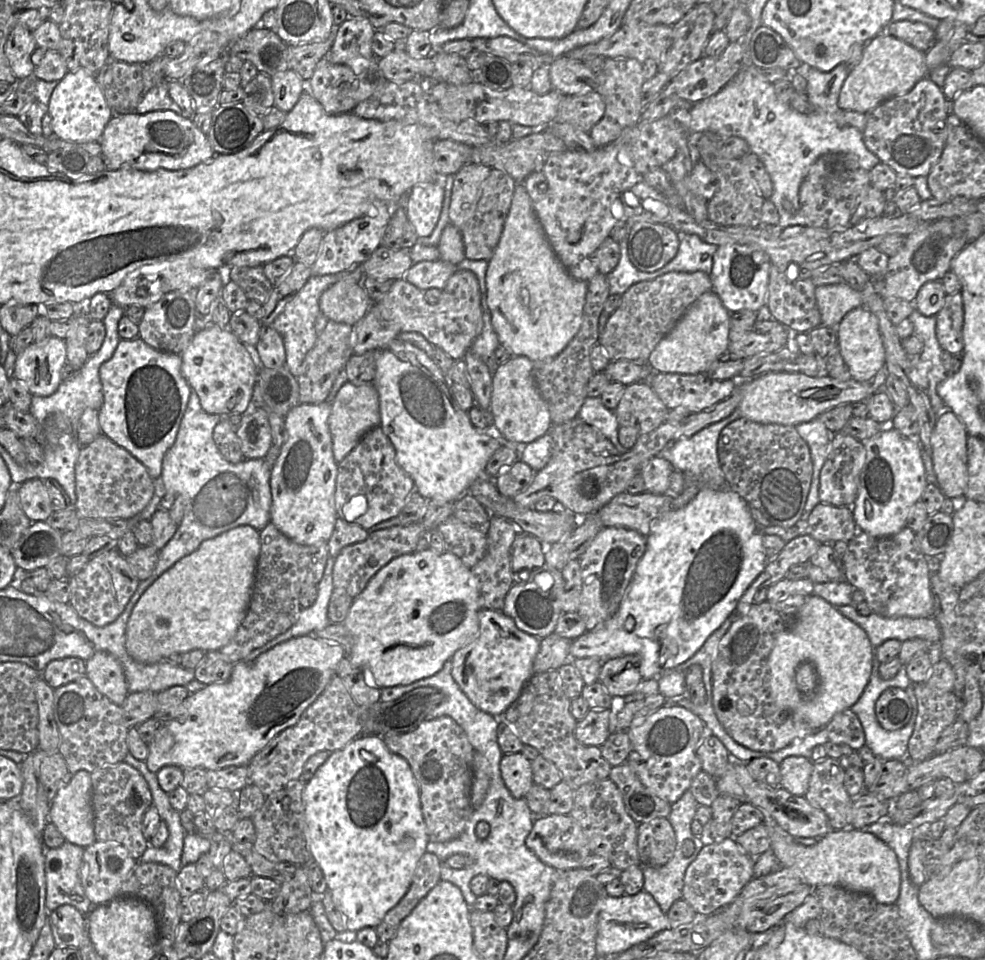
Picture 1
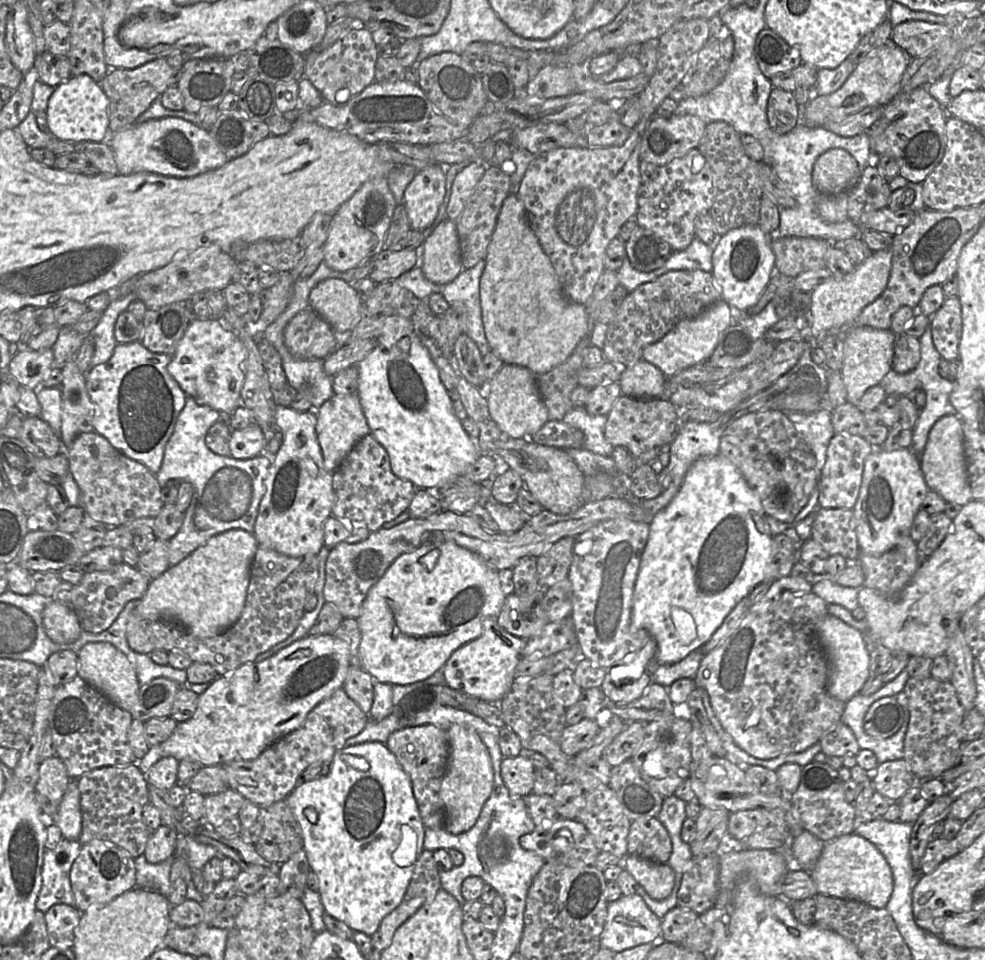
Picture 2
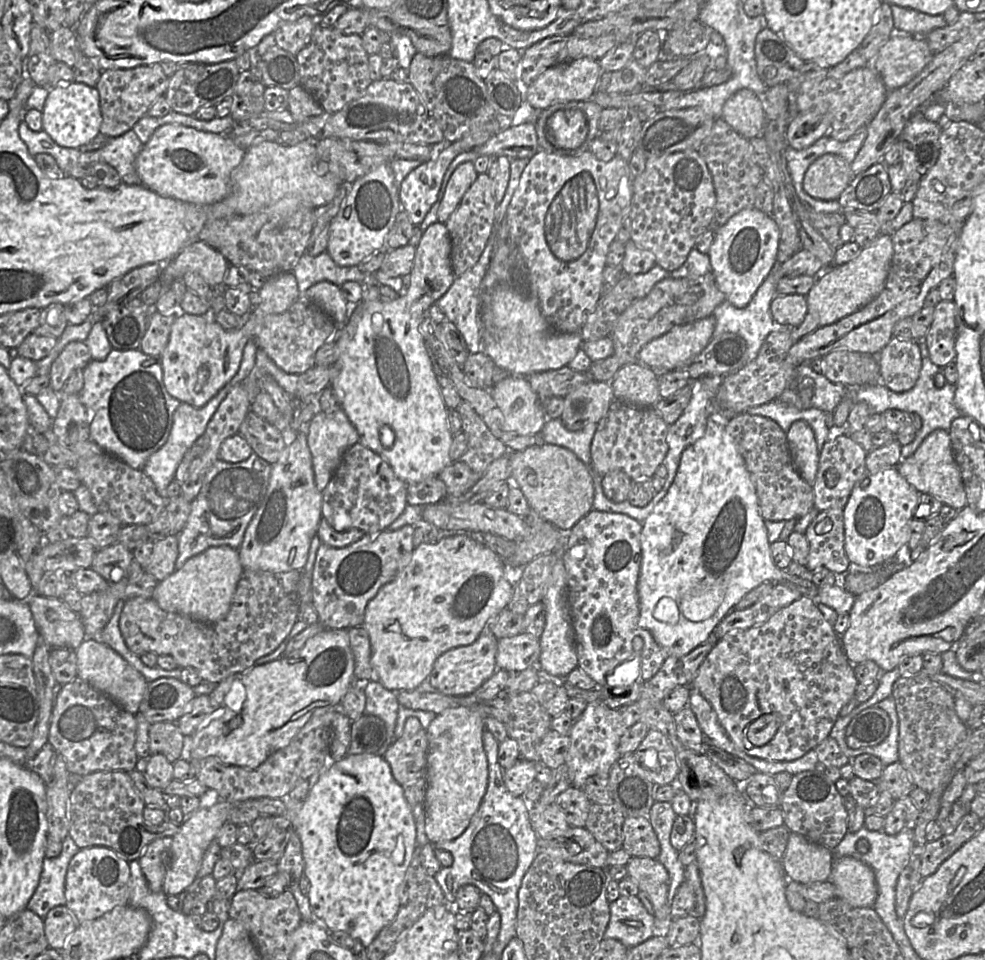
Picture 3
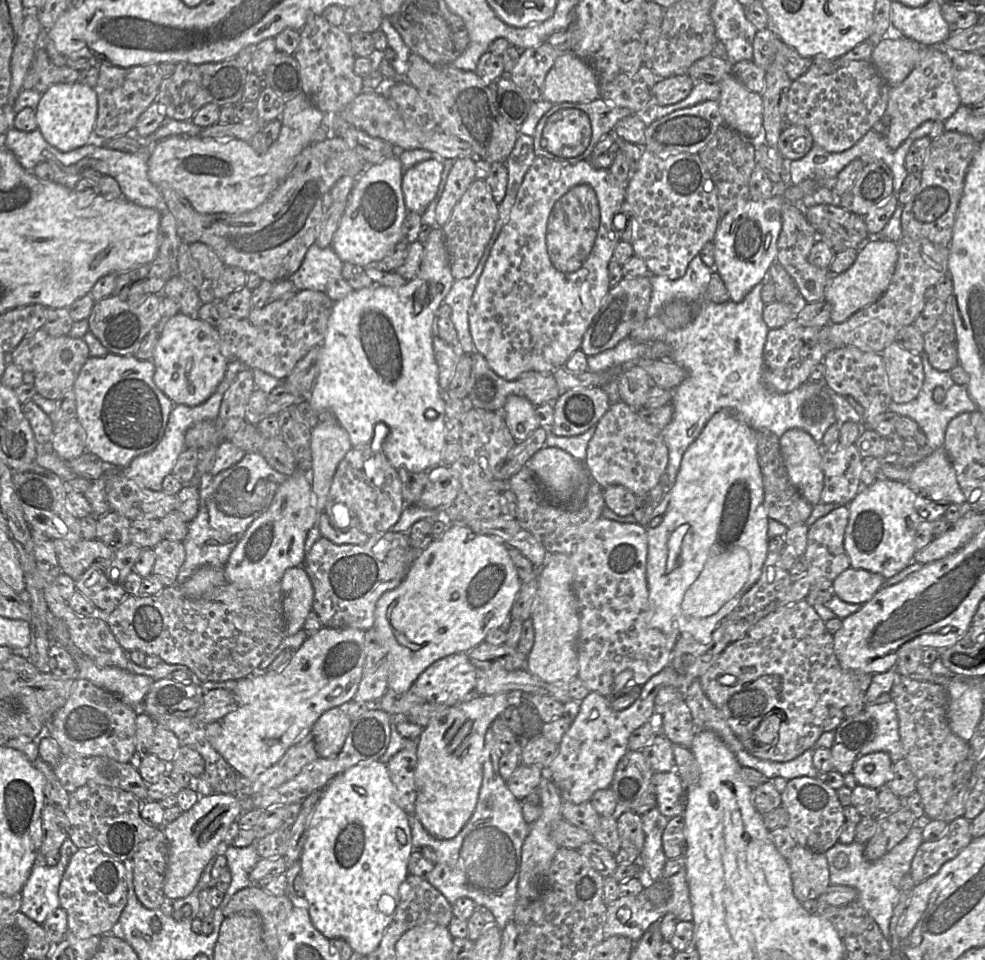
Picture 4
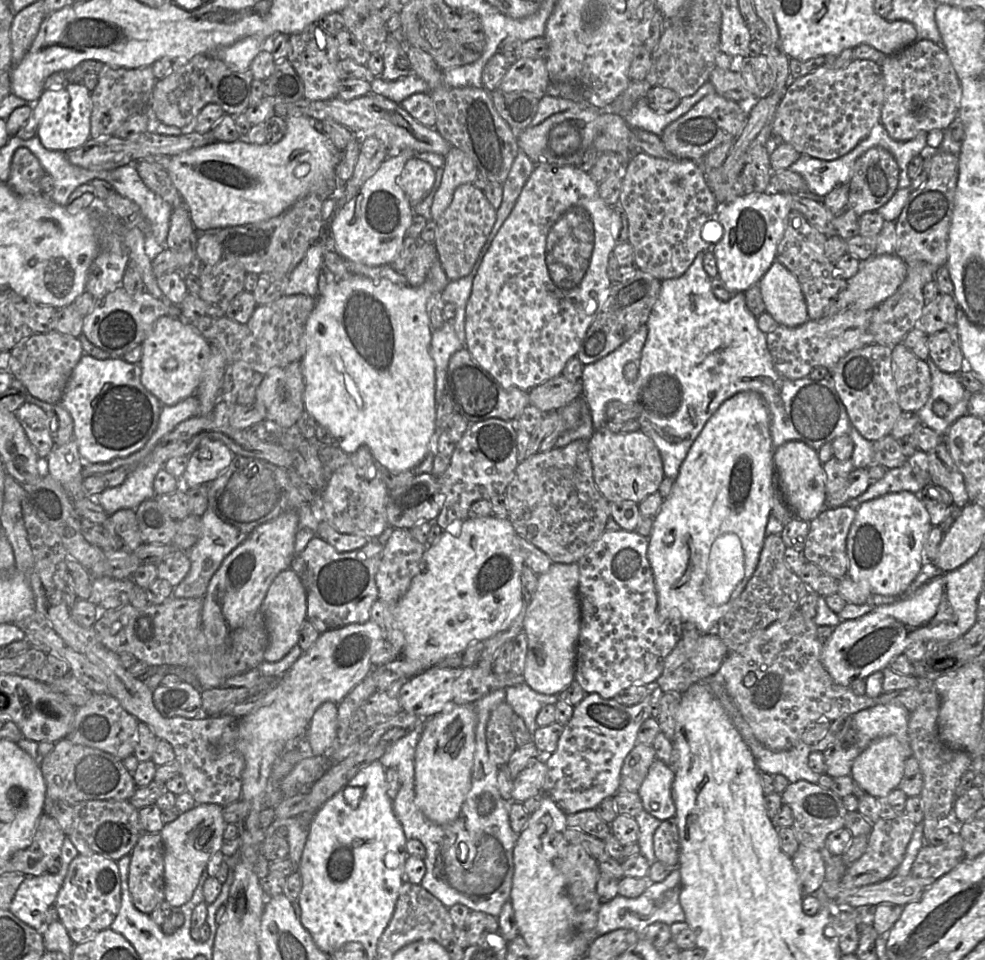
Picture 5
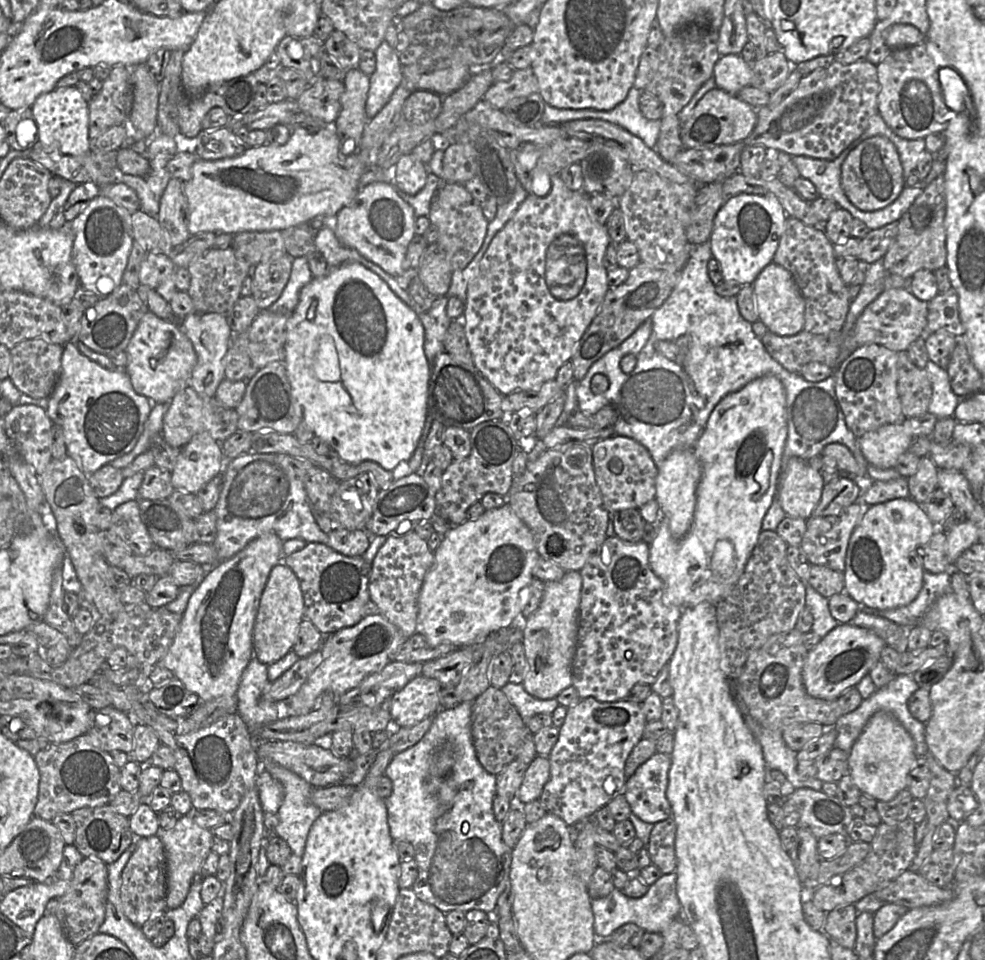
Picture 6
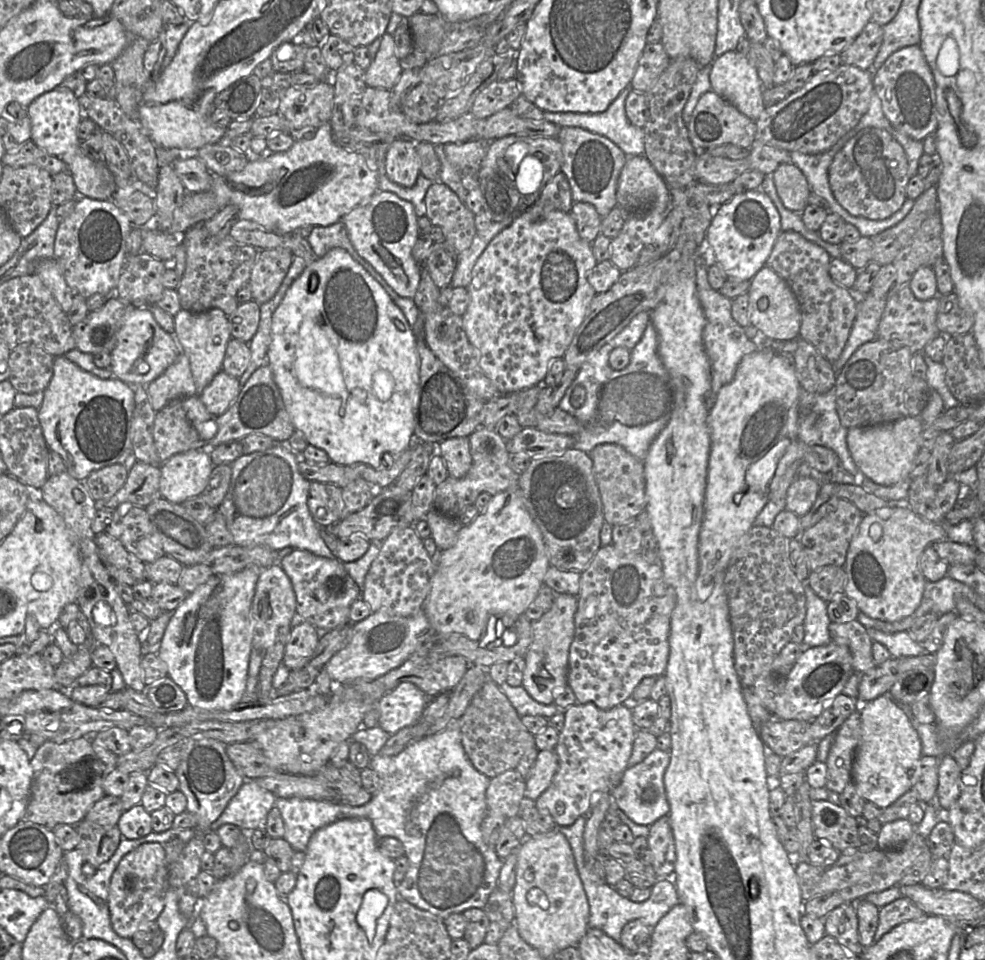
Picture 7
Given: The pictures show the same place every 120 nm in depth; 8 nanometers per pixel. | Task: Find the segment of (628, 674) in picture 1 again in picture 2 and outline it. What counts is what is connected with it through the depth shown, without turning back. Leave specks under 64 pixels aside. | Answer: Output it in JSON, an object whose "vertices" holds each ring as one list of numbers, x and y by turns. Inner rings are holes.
{"vertices":[[608,668,600,688,604,695,616,705,626,705,641,697,652,682,651,674,647,671,637,680,614,682]]}

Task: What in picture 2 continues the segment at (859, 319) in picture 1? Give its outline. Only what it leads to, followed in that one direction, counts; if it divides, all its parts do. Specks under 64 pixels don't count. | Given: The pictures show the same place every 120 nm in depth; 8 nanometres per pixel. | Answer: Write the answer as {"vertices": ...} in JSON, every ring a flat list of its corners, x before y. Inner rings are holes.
{"vertices":[[859,326,850,329,844,338,844,360,841,374,847,390,847,402,857,405,864,392,881,382,892,369,897,334,891,329]]}

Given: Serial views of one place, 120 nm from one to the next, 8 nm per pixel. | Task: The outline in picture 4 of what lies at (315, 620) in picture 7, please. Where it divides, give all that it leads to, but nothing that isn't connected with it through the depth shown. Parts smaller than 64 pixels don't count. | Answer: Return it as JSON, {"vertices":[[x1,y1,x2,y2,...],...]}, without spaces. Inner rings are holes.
{"vertices":[[409,532,375,533,363,545,336,545,320,537,305,556,302,567,313,586,312,610,318,615,322,627,363,631,373,628,378,599,400,585,416,553,410,544]]}

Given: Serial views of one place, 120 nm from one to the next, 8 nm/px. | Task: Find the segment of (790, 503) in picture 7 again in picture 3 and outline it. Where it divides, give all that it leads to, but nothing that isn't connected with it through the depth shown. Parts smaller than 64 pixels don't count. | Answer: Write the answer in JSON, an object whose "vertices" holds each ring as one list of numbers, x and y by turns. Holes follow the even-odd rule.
{"vertices":[[803,420,795,421,786,432,786,436,797,472,809,485,813,486,820,454,811,426]]}

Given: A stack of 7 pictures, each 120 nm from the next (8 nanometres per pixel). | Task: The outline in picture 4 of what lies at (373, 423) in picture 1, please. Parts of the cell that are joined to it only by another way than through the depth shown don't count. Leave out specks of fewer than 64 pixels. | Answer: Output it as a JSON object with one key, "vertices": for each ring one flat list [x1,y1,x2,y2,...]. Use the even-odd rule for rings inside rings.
{"vertices":[[318,422,311,429,312,484,315,507,322,513,336,470,352,448,347,431,339,424]]}

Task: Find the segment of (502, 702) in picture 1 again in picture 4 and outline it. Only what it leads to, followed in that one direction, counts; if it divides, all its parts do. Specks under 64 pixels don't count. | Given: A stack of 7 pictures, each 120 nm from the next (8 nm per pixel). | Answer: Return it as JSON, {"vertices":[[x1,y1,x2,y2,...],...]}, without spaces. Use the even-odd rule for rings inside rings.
{"vertices":[[455,653,431,664,409,689,427,703,454,706,465,701,475,690,477,669,470,662,468,653]]}

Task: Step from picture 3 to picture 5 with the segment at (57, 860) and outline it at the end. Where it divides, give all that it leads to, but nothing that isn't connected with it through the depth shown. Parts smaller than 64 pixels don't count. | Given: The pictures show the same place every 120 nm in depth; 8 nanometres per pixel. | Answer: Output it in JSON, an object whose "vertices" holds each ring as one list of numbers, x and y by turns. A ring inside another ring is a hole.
{"vertices":[[66,836,59,858,61,866,58,873,27,876,17,889,9,911,32,928,43,930,46,912,56,902,68,867,78,854,77,849]]}

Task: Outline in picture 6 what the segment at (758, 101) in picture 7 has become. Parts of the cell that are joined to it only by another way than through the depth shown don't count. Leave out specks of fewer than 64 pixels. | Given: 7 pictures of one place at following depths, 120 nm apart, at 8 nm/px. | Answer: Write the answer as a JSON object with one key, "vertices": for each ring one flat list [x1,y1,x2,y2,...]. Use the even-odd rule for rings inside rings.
{"vertices":[[728,54,716,63,714,77,717,88,737,95,742,88,752,85,753,70,741,54]]}

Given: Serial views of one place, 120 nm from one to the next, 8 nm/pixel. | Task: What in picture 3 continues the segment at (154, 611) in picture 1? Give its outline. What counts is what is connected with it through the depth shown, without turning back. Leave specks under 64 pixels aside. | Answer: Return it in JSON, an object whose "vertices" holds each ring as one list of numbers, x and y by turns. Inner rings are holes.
{"vertices":[[226,545,210,547,189,558,180,569,158,582,152,599,164,611,203,623,216,623,228,614,243,570,238,549]]}

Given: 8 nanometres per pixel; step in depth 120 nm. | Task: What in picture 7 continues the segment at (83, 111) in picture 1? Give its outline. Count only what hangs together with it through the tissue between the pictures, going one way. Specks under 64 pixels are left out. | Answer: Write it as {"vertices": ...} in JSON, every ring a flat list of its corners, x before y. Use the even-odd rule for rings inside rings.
{"vertices":[[58,86,40,95,28,106,27,116,31,122,31,140,40,149,56,156,67,165,67,171,72,175,77,189,77,197,111,200,116,190,114,175,104,162,87,157,80,148,80,140,77,137,81,121,80,102,73,92]]}

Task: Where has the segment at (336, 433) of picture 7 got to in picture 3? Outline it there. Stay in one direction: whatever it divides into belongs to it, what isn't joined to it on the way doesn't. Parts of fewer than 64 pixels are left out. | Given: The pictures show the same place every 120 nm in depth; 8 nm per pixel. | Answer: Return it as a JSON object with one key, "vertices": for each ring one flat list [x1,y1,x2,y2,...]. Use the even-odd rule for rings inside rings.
{"vertices":[[436,221,424,232,416,247,414,264,409,275,409,285,404,293,393,300,364,301,351,307,346,325,357,310,360,320,355,334,336,361,336,376,330,386,336,394,350,422,359,434,359,442,377,453,392,468,395,475,405,483,418,483,438,474,452,464,449,455,454,435,448,427,447,413,437,377,426,350,419,326,429,314,429,308,438,301,452,285,455,275,451,264,451,239,445,223],[389,426,395,434,394,444,385,448,380,442,380,428]]}

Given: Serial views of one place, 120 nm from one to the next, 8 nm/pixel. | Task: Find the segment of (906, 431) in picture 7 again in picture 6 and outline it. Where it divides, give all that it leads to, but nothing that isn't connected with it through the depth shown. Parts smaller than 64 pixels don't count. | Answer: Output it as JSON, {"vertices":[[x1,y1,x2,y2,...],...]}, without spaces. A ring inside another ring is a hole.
{"vertices":[[902,423,887,424,857,438,857,444,870,465,879,469,894,468,899,457,909,451,914,436,909,435]]}

